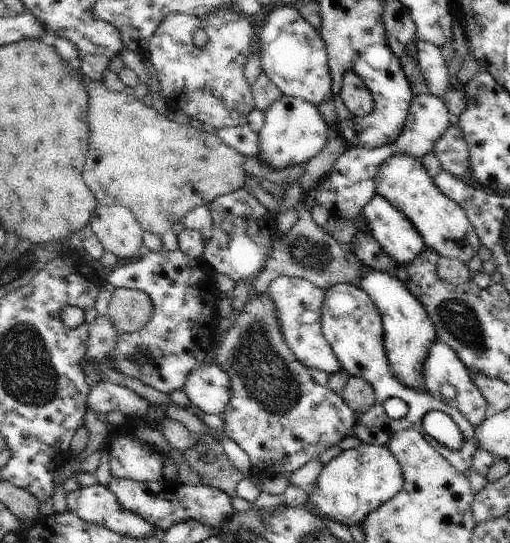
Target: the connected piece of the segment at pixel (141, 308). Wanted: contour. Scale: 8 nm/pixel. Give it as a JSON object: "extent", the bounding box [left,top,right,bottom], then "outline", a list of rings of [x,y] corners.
{"extent":[107,288,153,336],"outline":[[[115,288],[111,295],[111,302],[107,311],[107,317],[113,321],[119,336],[125,333],[134,333],[143,329],[153,318],[153,303],[147,293],[136,288]]]}

